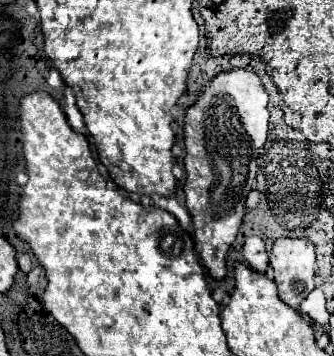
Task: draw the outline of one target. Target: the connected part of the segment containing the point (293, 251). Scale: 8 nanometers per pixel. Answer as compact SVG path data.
M278 238L274 240L274 246L270 250L270 266L274 270L274 282L278 286L278 296L282 302L286 302L292 308L298 308L298 304L314 290L314 244L306 238Z

